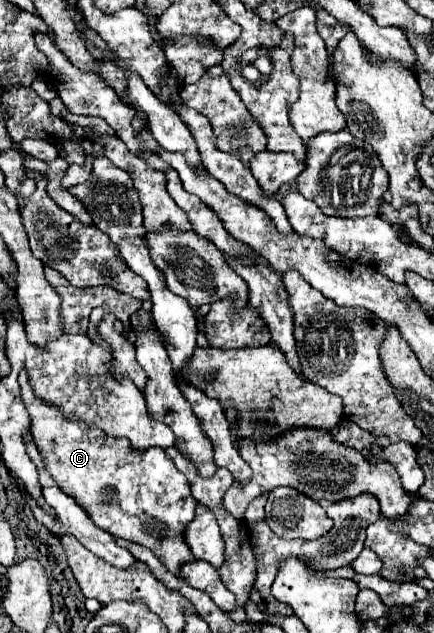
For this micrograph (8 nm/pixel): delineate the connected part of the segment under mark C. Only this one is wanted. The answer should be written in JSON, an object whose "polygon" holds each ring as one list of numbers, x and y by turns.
{"polygon":[[24,369,20,371,18,383,20,383,20,397,30,413,30,421,32,421,30,429,34,441,42,453,46,469,56,479,60,489,66,495,74,497,100,529,108,531,114,537,128,539,132,543,148,547,152,553,158,555,158,559,168,567,168,571,178,575,180,565,194,559,192,553,188,551,188,545,184,543,184,527,186,523,190,523,190,519,194,519,194,509,198,503,196,499,192,499,188,491,188,481,184,479,184,475,180,475,180,471,176,471,176,467,172,467,172,461,164,455,164,449,160,447,144,449,144,451,132,449,126,437,112,437,94,425,68,419,56,405,44,403,40,397,34,395,34,389]]}

